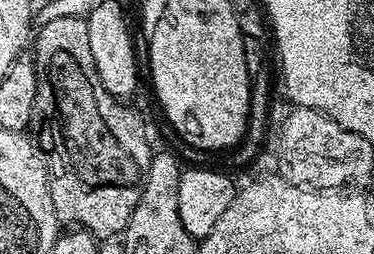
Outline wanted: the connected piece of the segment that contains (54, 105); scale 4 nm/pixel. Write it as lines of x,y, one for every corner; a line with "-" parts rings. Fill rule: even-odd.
82,16
65,17
54,19
44,28
38,29
37,35
33,40
33,59
35,62
35,73
37,74
37,98
35,106
37,109
37,124
39,128
39,140
37,139
37,148
45,161
47,169
47,191
51,194
51,211
56,221
63,220
67,226
78,226
86,230
96,238
115,238
126,228
129,218
139,201
139,190
141,187
141,170
146,170
153,155
153,148
147,145
147,136
143,133
143,120
131,108
126,108
126,103
118,102
107,92
101,91
99,79
95,76
95,67
93,66
93,54
89,50
89,32
87,30
87,21

